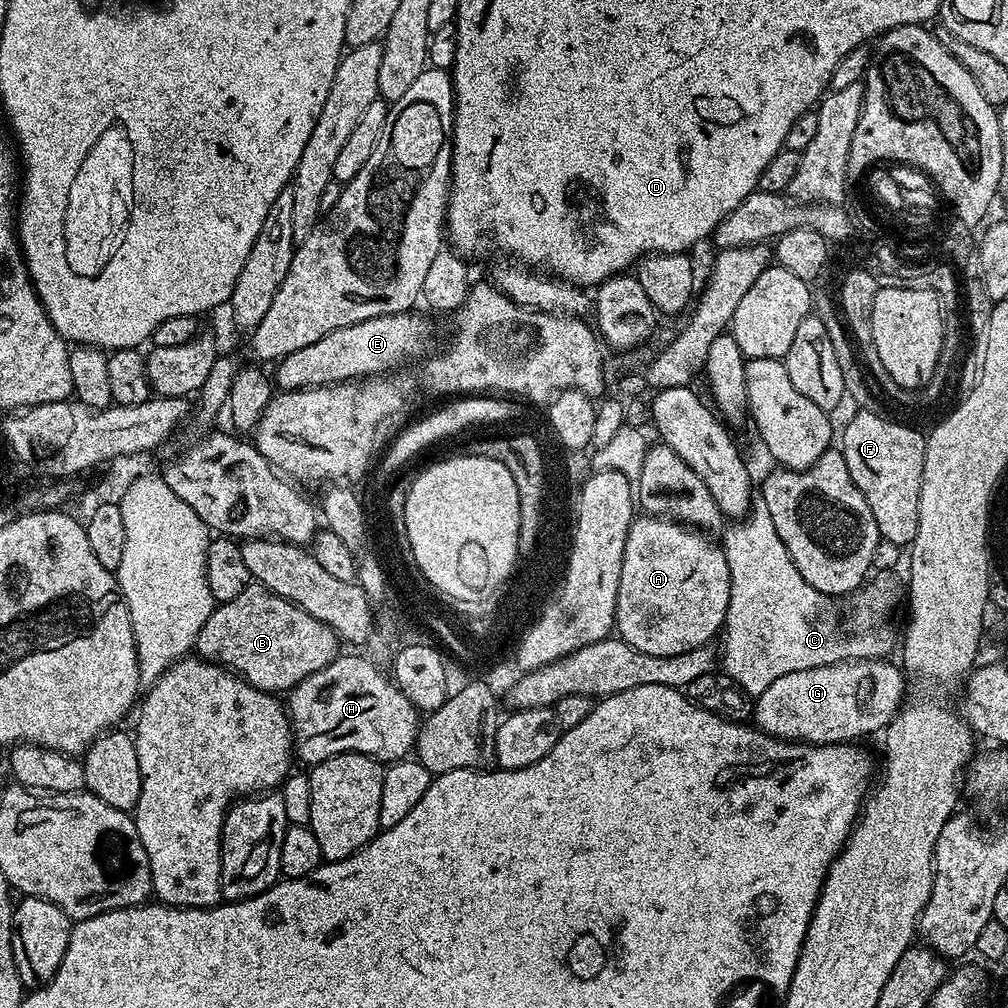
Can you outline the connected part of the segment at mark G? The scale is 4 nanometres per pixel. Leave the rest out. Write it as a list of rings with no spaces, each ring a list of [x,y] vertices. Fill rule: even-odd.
[[[881,658],[879,660],[843,660],[830,666],[818,666],[810,670],[798,670],[794,674],[782,674],[782,678],[774,678],[774,682],[770,682],[770,686],[766,686],[766,690],[762,690],[762,694],[755,697],[755,727],[759,728],[761,732],[765,732],[767,736],[777,736],[780,740],[787,740],[789,742],[800,741],[805,744],[841,744],[843,742],[856,742],[861,739],[859,736],[868,736],[871,732],[876,732],[876,734],[883,733],[888,723],[895,718],[896,713],[900,711],[906,700],[906,693],[904,694],[905,673],[902,671],[899,663],[891,664],[892,662],[893,661],[888,658]]]

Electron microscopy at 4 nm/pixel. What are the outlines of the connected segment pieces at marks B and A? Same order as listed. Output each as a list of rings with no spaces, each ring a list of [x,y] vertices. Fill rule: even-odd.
[[[252,582],[238,598],[217,603],[198,634],[195,651],[203,659],[235,672],[258,690],[284,694],[310,674],[330,666],[341,655],[340,647],[342,641],[330,626],[264,585]]]
[[[647,514],[633,519],[628,537],[626,538],[626,550],[622,554],[622,574],[618,582],[618,598],[616,599],[616,623],[615,631],[619,639],[626,641],[634,650],[642,654],[658,654],[659,656],[669,656],[670,654],[686,654],[695,648],[705,647],[709,643],[708,639],[712,635],[719,633],[724,626],[724,619],[730,606],[730,566],[724,557],[724,549],[719,543],[716,544],[703,531],[697,530],[691,526],[685,526],[676,523],[675,520],[666,520],[658,516],[649,516]]]

